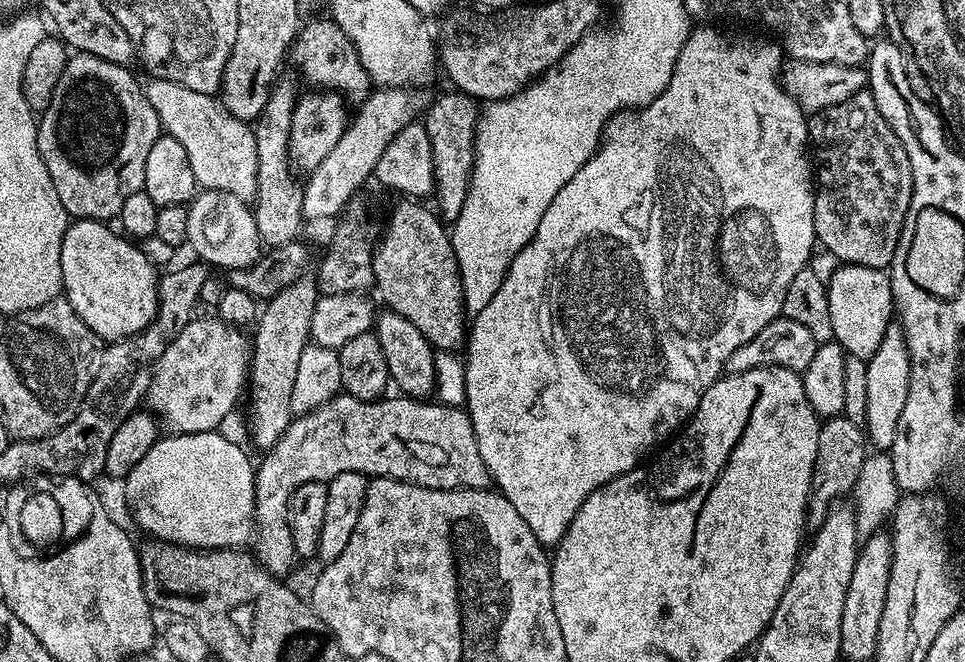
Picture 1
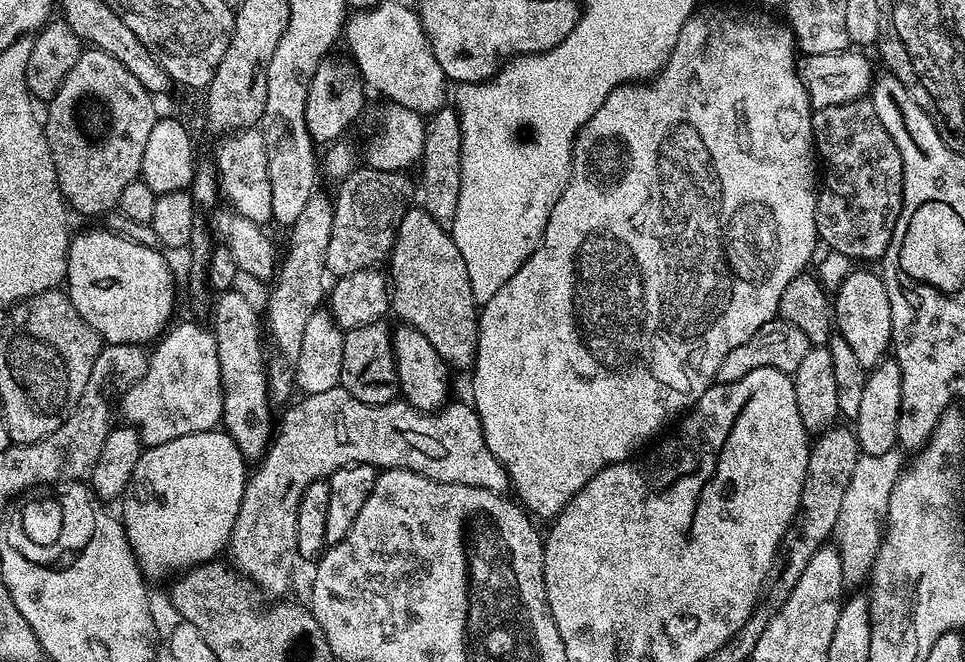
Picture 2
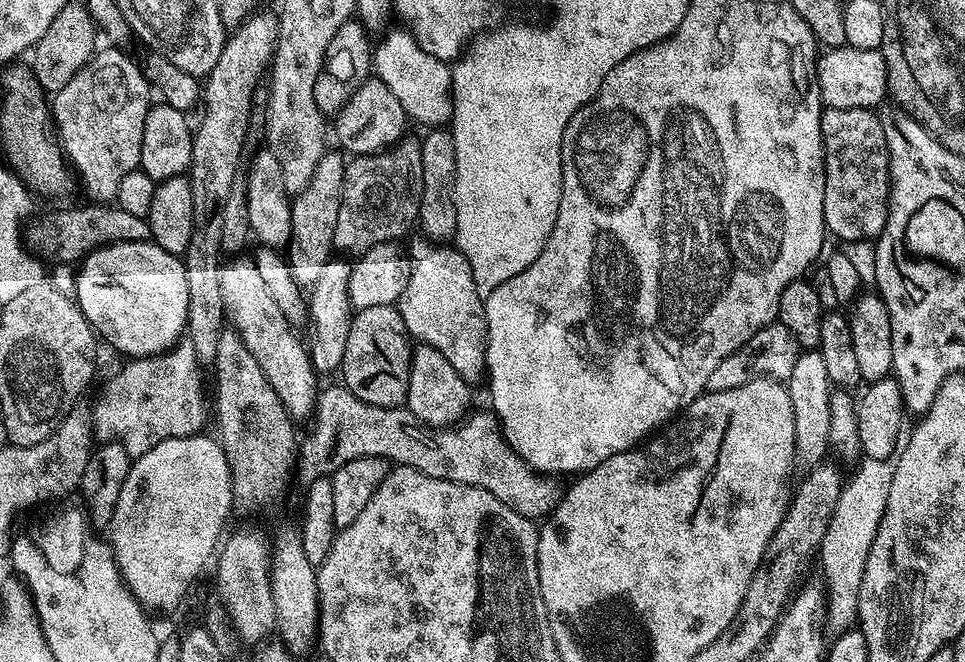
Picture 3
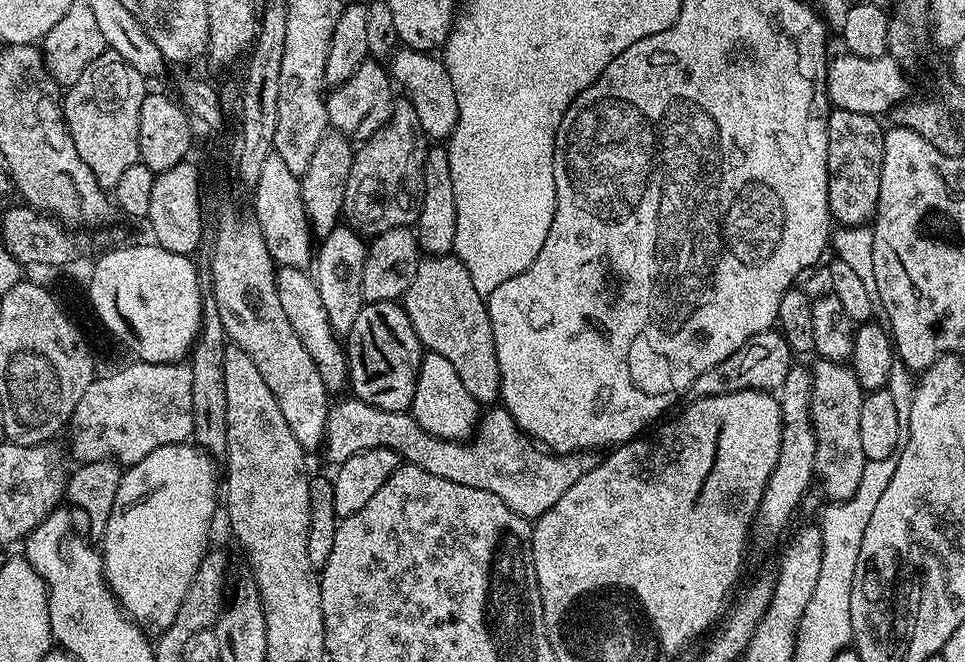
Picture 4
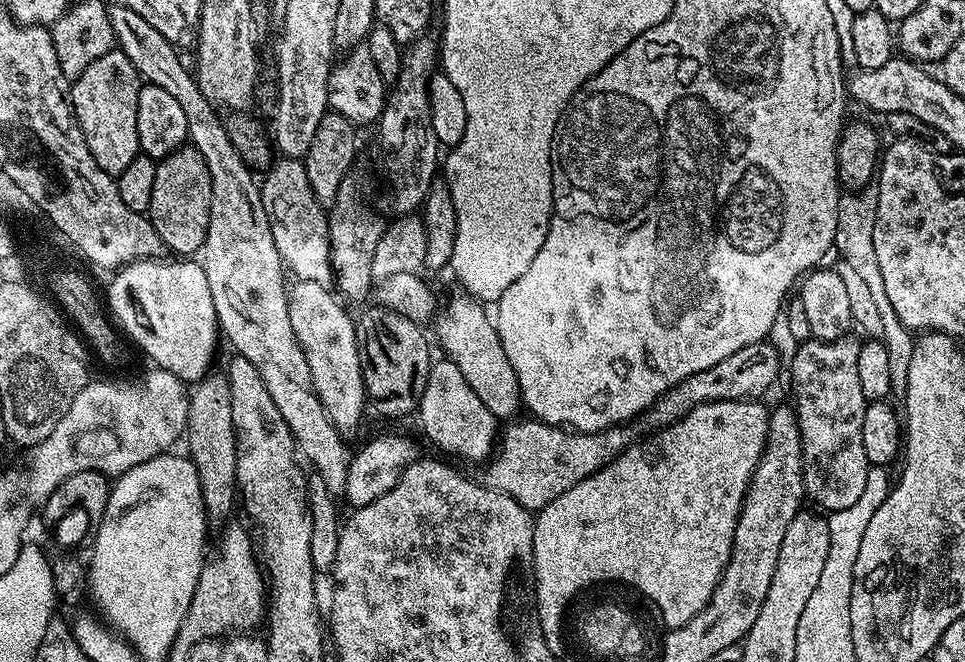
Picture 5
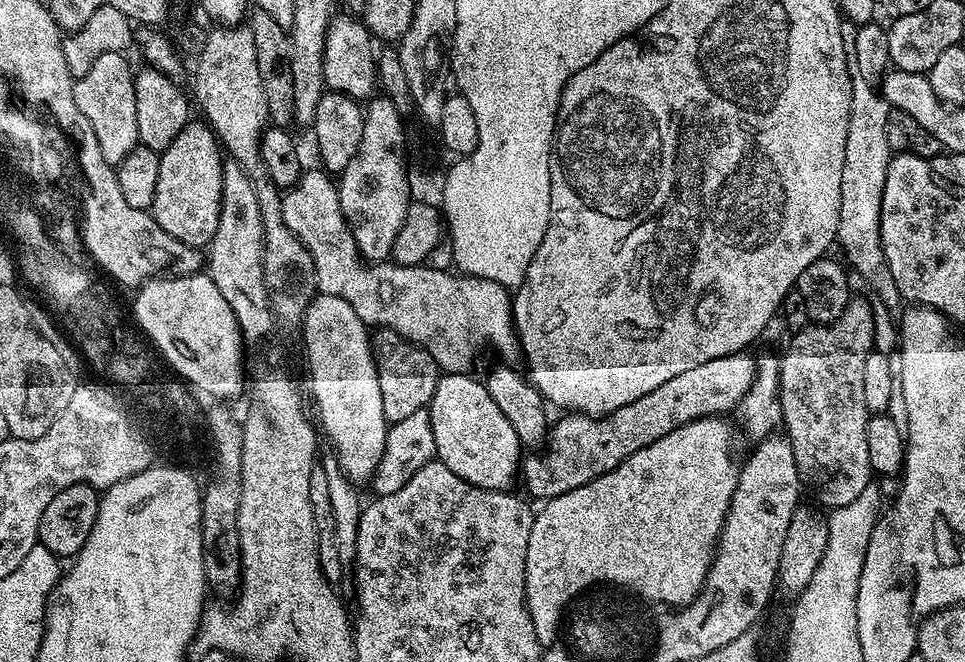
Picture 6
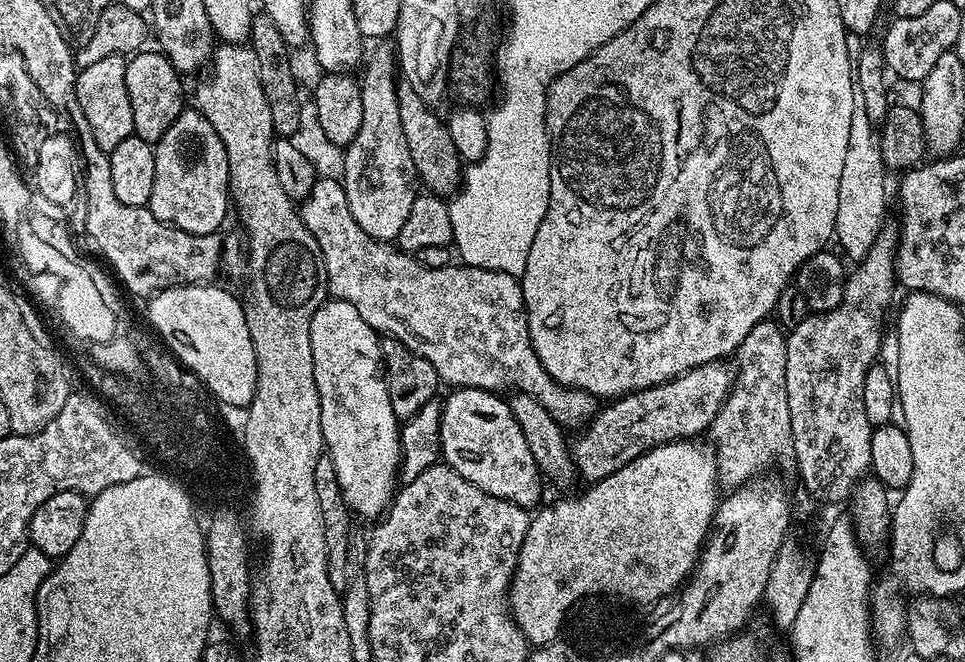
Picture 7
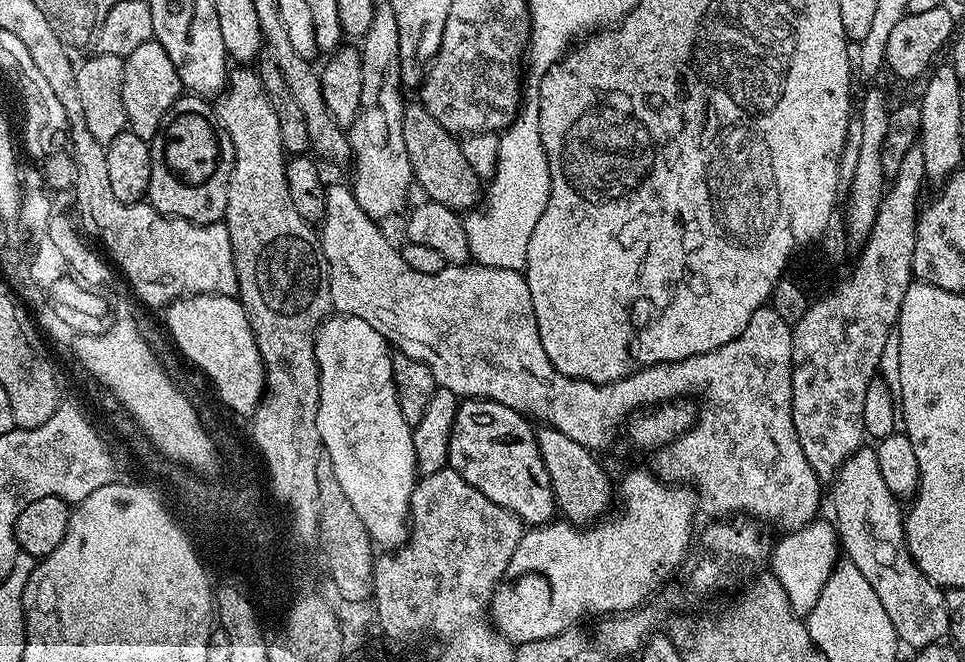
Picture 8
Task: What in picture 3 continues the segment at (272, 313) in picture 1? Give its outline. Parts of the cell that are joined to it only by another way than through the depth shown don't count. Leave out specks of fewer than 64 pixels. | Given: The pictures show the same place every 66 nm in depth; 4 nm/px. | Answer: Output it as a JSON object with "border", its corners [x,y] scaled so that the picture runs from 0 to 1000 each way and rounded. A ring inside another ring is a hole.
{"border":[[[337,228],[330,251],[325,251],[325,266],[321,269],[317,287],[313,287],[302,304],[303,360],[296,370],[296,397],[305,426],[312,438],[322,437],[323,431],[330,426],[330,418],[334,415],[334,402],[338,402],[346,387],[344,367],[346,366],[346,347],[350,341],[350,311],[354,311],[354,281],[356,279],[356,251],[359,246],[358,237],[351,228],[348,230]]]}

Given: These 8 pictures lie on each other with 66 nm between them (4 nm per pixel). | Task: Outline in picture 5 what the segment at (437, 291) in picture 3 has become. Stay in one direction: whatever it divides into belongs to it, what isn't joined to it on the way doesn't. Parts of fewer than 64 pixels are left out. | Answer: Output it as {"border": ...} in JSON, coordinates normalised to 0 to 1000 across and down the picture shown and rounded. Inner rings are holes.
{"border":[[[476,446],[466,449],[460,473],[458,465],[451,479],[452,514],[460,530],[457,533],[479,559],[479,571],[483,571],[491,595],[499,601],[499,613],[519,624],[540,621],[539,577],[533,565],[533,553],[528,553],[528,541],[524,541],[524,529],[520,529],[511,479],[502,473],[503,461],[493,449]]]}

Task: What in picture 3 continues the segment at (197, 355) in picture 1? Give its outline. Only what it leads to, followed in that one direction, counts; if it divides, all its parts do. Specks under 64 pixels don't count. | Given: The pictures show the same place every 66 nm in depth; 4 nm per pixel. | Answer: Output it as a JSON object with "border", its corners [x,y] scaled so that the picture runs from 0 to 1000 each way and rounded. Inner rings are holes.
{"border":[[[187,517],[174,527],[173,532],[167,532],[164,538],[146,538],[137,541],[132,545],[133,551],[113,577],[108,586],[108,594],[99,604],[99,612],[94,612],[93,621],[95,625],[95,651],[98,663],[104,668],[114,665],[122,665],[133,683],[133,687],[140,692],[151,686],[151,680],[160,680],[160,674],[164,674],[164,668],[172,668],[176,662],[189,662],[190,659],[202,659],[208,651],[207,647],[211,639],[217,639],[218,634],[218,598],[211,594],[211,580],[207,576],[208,545],[204,544],[201,535],[201,523],[196,517]]]}

